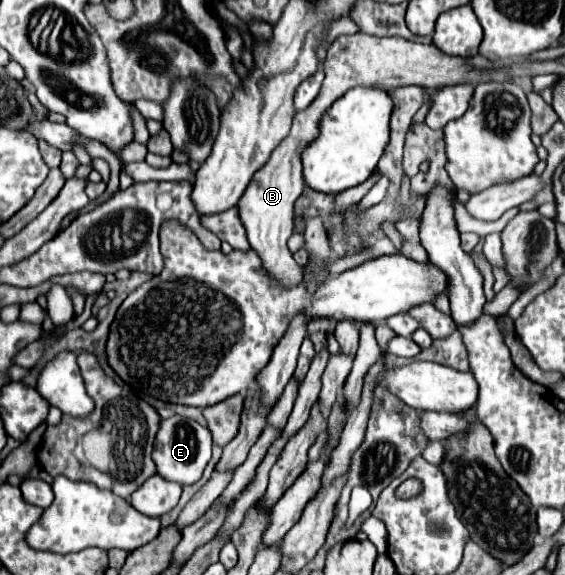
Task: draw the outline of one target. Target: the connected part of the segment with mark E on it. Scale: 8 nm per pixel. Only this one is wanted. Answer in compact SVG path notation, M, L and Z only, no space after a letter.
M175 414L167 420L161 420L159 432L155 436L155 450L153 450L153 460L157 464L157 472L165 480L179 482L181 486L195 484L201 478L207 462L211 460L211 446L213 446L213 440L211 440L209 428L197 424L195 420L183 418L179 414Z

